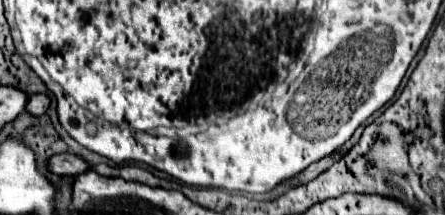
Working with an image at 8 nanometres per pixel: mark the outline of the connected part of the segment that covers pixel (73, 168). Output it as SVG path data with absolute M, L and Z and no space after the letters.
M61 153L61 155L53 155L47 163L47 169L49 173L55 173L55 175L79 175L83 171L87 171L87 165L83 159L75 157L73 153Z

